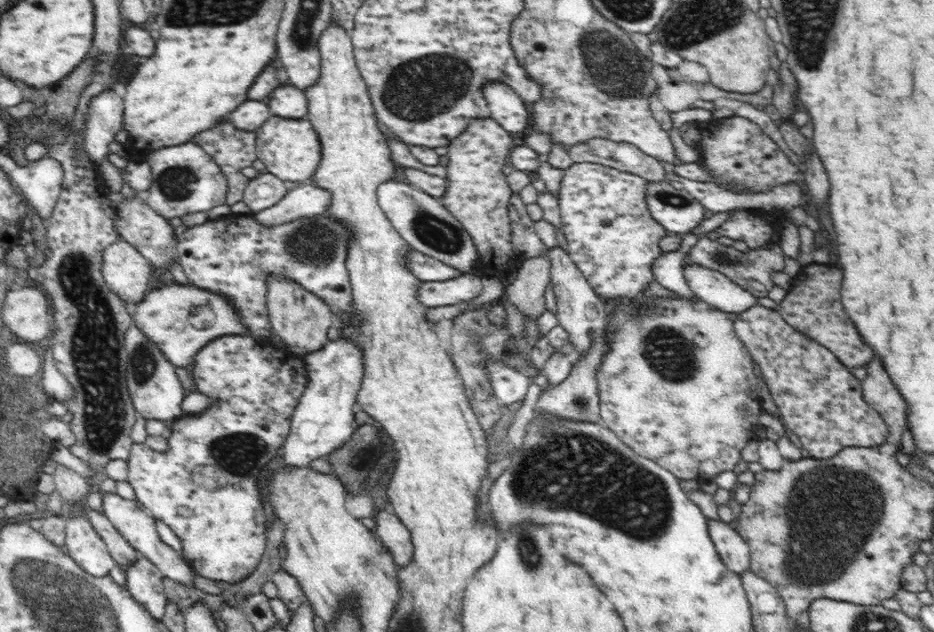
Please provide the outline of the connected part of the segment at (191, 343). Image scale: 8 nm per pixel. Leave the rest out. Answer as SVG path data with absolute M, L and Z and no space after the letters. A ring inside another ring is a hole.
M178 282L164 285L161 288L147 292L144 300L136 303L133 324L144 332L144 335L166 356L175 367L188 369L194 356L206 345L227 335L249 335L234 305L216 295L214 291L204 291L192 283ZM200 308L208 308L210 326L200 326Z

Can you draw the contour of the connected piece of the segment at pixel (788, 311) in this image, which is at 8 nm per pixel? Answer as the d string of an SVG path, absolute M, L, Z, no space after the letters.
M808 263L801 267L785 297L778 303L776 310L787 324L830 350L842 365L850 370L866 368L876 358L872 348L868 348L864 344L862 336L856 332L856 326L852 324L852 320L848 318L848 314L844 312L842 306L840 306L840 312L836 312L836 308L828 308L834 304L830 300L840 302L840 284L842 284L840 268L830 268L826 263Z

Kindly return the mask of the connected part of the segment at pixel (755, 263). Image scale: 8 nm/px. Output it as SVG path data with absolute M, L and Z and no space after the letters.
M700 237L697 243L688 250L688 254L684 256L683 265L696 263L708 269L718 270L718 272L725 274L730 280L739 284L756 298L764 298L768 296L768 292L775 285L772 282L770 273L784 270L784 257L785 252L778 243L769 243L758 248L750 248L748 252L740 252L732 246L720 245L720 243L711 238Z

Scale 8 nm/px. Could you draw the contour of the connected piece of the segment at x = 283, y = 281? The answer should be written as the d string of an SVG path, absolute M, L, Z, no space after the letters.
M272 275L267 280L266 306L271 330L284 345L291 359L295 355L306 358L308 354L318 352L328 342L328 329L335 326L336 320L328 304L312 292L304 290L300 284L282 275Z

